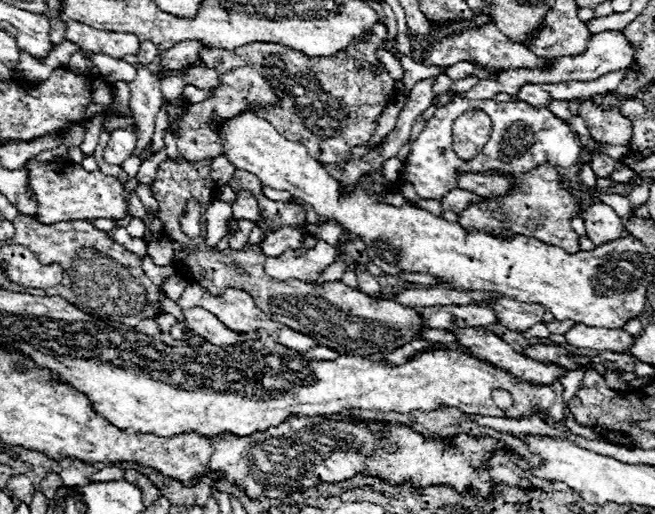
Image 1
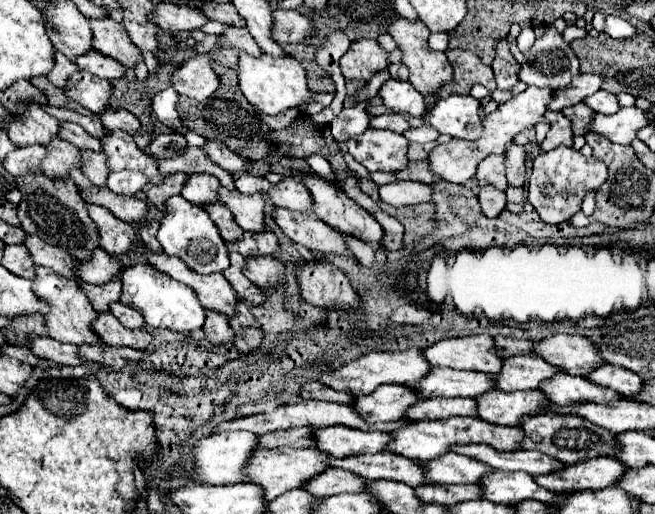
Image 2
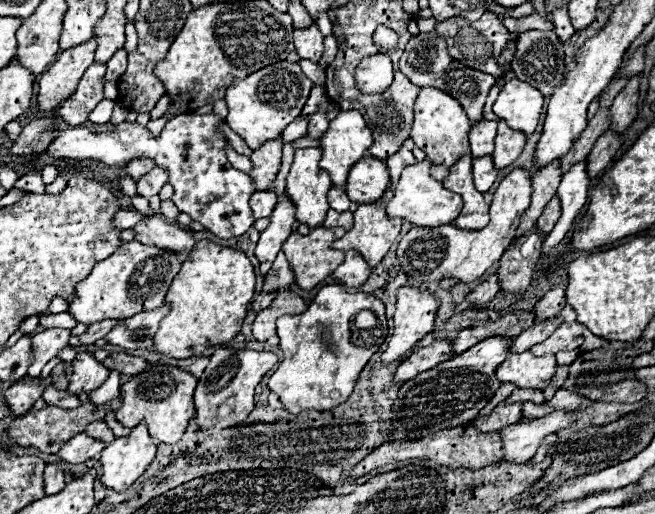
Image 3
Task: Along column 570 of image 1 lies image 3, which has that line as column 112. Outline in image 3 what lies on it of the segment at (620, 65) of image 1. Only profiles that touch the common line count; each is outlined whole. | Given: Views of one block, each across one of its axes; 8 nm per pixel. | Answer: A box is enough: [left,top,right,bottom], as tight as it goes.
[106,48,128,80]

